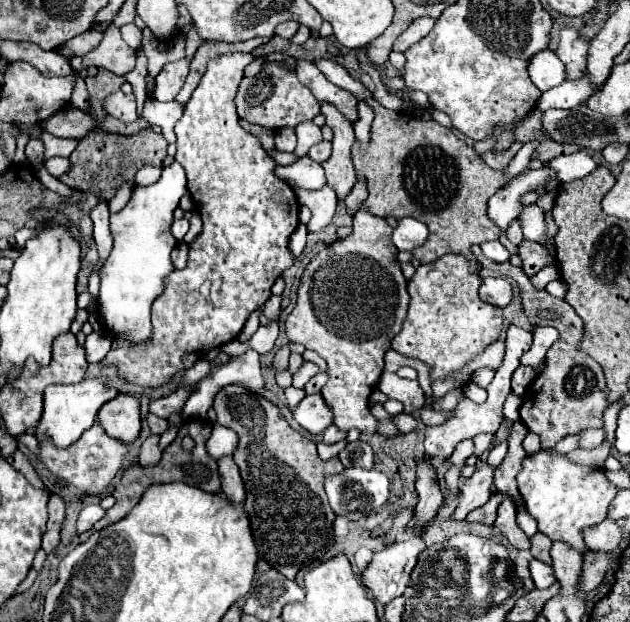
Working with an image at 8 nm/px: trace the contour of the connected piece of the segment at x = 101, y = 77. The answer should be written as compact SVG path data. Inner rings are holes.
M99 69L97 77L87 77L85 83L87 83L87 91L91 95L91 117L105 117L107 113L101 109L103 99L107 95L115 93L125 83L125 79L115 73L109 73L105 69Z

